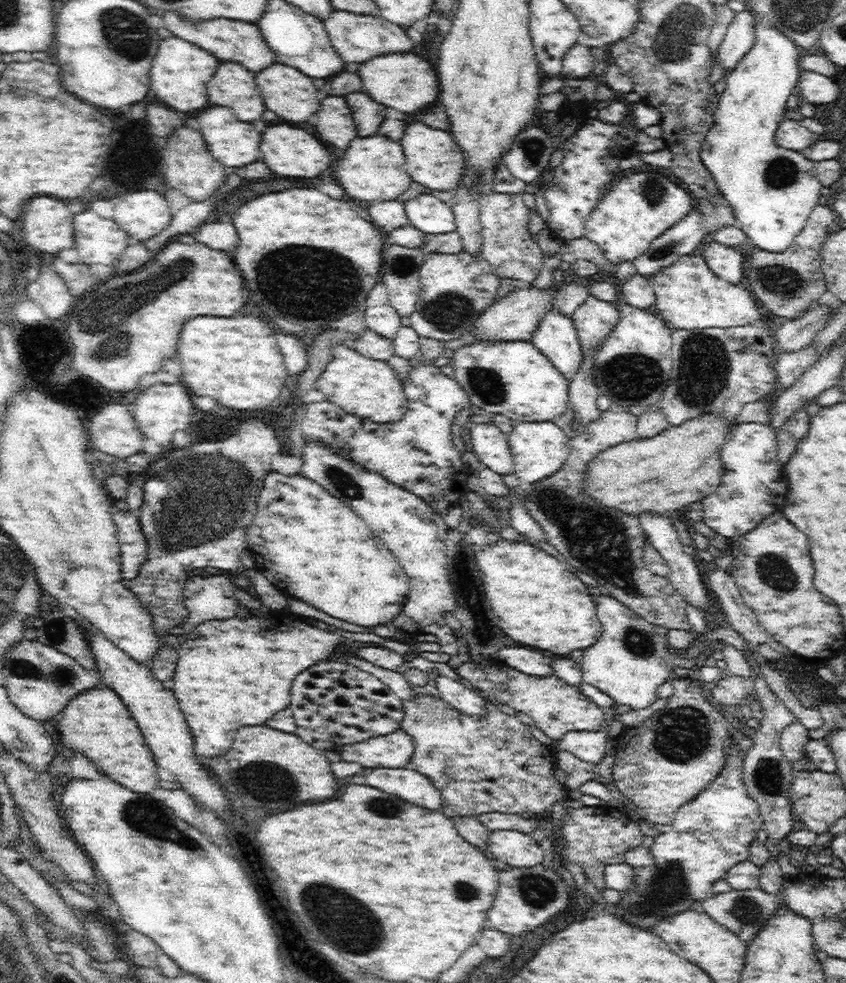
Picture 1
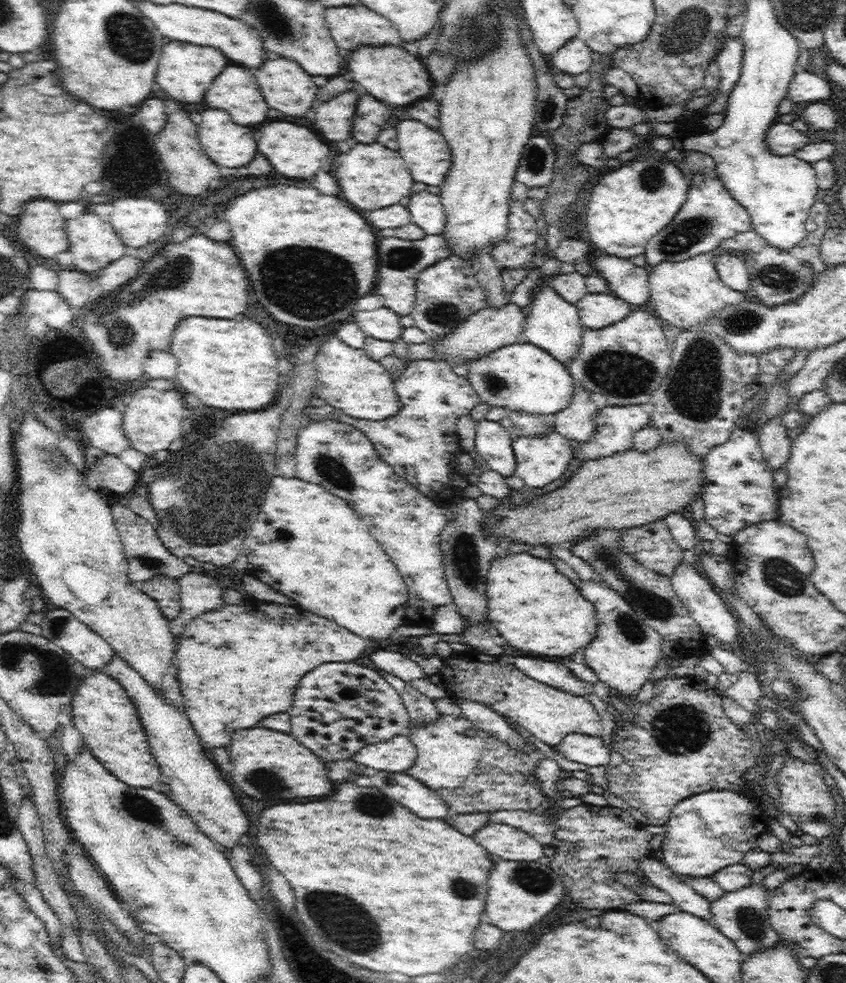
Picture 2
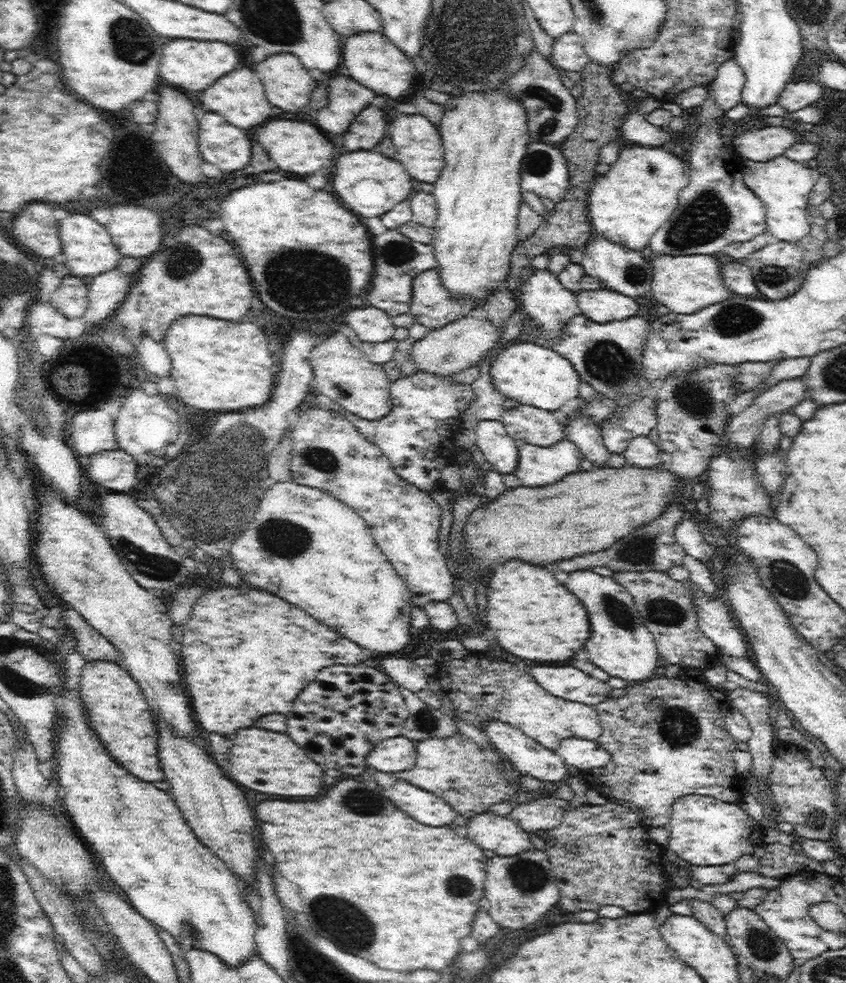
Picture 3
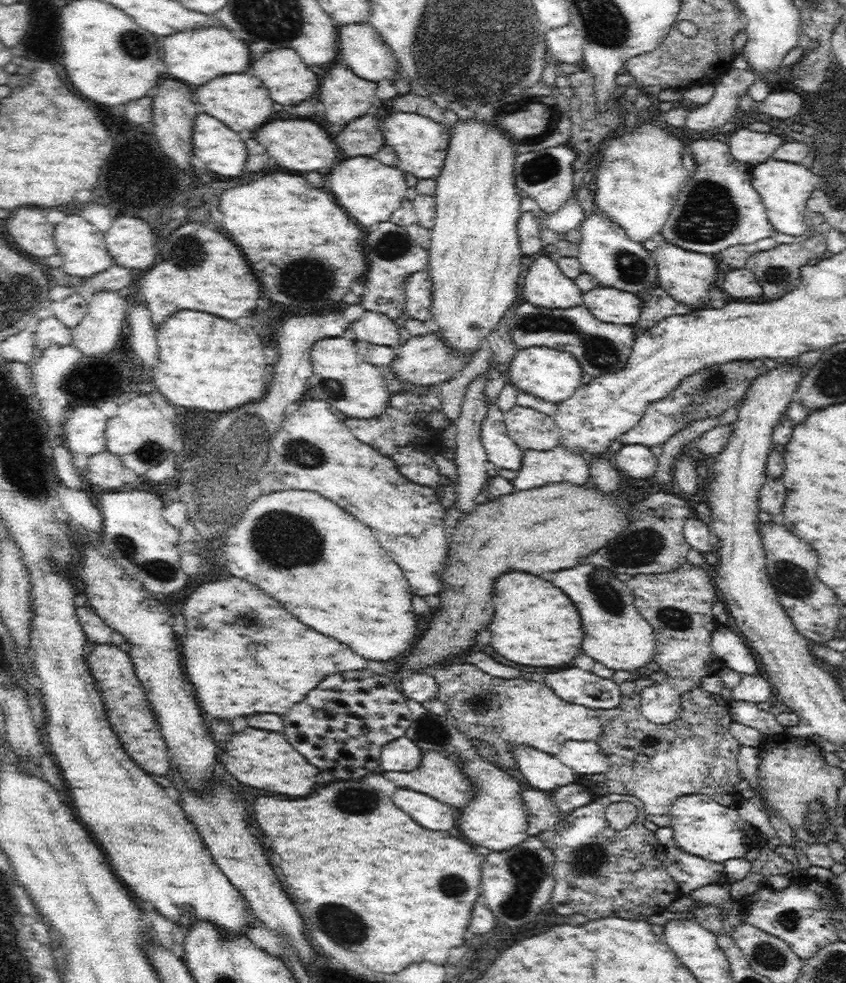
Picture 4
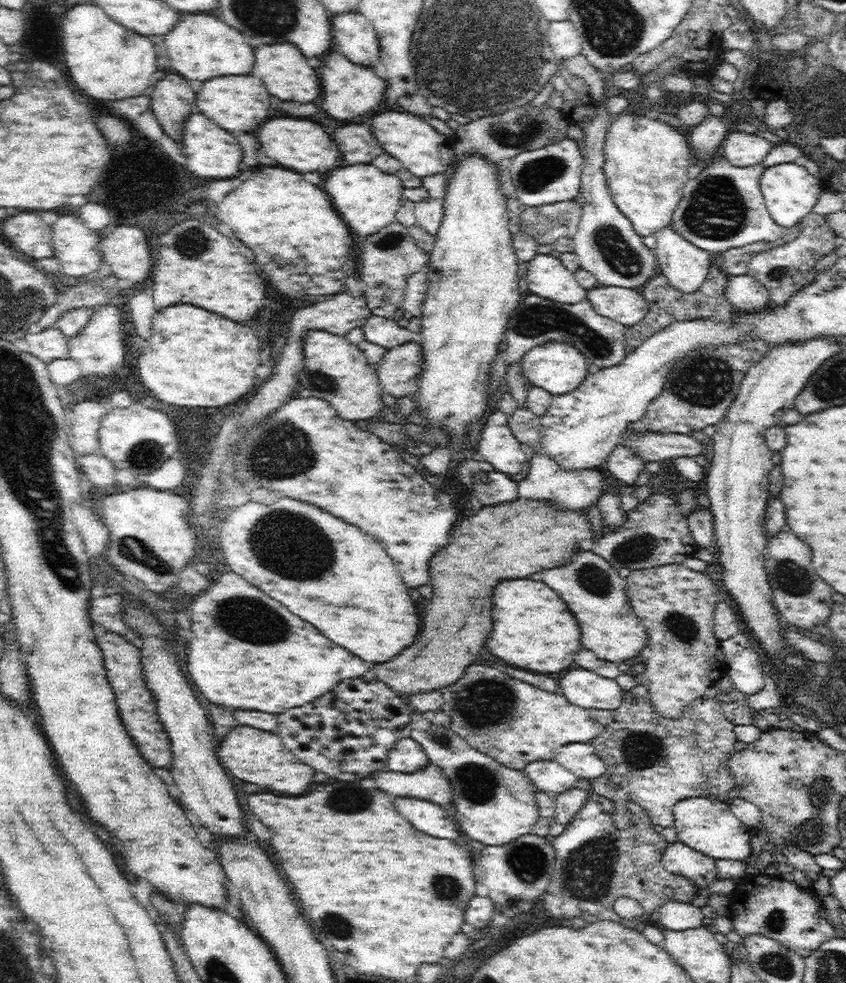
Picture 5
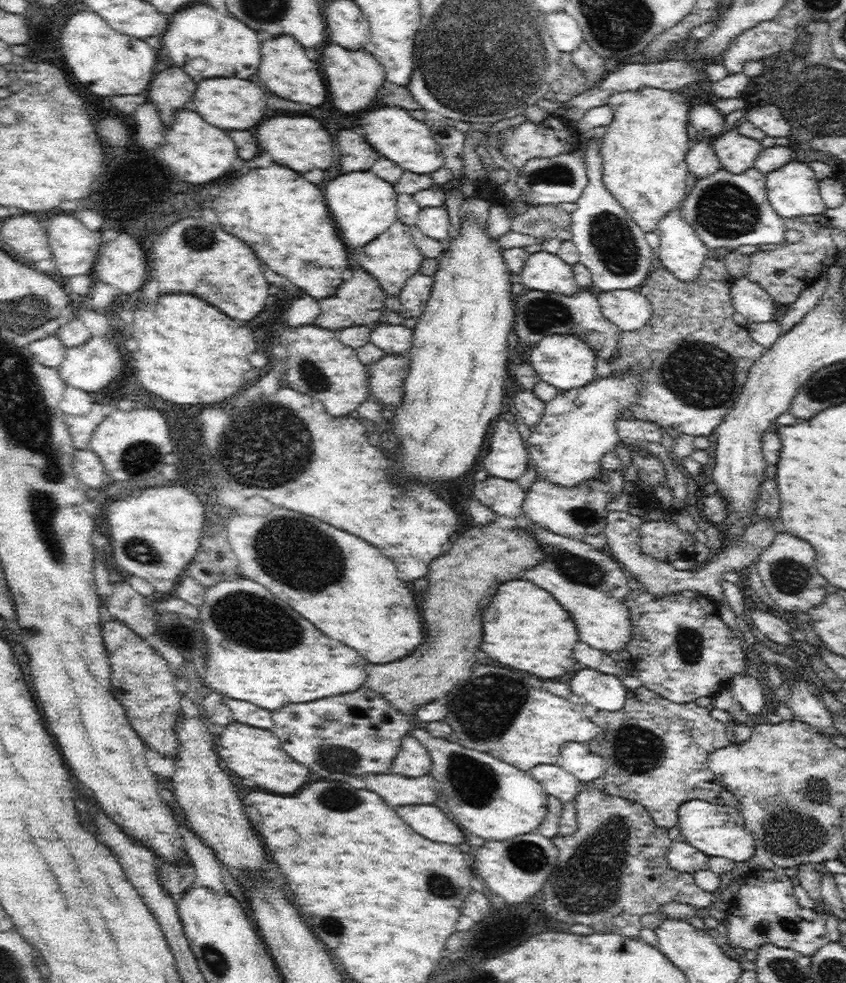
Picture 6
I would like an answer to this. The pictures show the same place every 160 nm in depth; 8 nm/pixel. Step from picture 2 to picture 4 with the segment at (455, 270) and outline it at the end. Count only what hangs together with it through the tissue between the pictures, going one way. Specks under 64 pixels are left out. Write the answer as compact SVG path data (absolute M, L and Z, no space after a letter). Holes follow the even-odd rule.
M429 271L414 272L405 290L405 317L425 322L431 318L432 278Z

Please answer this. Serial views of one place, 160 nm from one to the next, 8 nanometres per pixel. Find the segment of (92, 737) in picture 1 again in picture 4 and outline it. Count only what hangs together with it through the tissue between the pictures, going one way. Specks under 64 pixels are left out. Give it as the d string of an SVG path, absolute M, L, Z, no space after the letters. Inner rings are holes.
M95 644L86 659L96 687L102 695L106 715L112 723L112 729L116 730L120 743L124 745L125 752L146 772L165 776L172 768L168 746L146 691L134 672L128 651L110 644Z

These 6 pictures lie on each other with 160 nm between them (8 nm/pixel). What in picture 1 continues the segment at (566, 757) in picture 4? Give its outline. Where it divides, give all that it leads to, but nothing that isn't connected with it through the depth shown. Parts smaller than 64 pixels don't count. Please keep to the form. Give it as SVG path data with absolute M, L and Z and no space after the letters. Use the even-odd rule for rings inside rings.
M572 730L567 732L557 744L561 751L568 751L584 762L598 764L609 748L606 730Z

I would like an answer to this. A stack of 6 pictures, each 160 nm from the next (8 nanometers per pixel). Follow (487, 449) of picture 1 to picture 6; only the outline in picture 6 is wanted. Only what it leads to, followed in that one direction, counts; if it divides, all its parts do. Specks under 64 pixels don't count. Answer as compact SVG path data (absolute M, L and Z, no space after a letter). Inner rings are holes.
M499 417L488 446L488 454L482 459L483 467L492 477L517 481L527 472L529 454L517 424Z

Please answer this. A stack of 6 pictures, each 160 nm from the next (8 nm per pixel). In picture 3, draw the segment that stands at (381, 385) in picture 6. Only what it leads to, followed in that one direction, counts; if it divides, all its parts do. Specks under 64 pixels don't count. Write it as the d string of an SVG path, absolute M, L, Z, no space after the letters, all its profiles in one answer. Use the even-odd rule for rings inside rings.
M460 317L439 329L429 330L423 339L415 341L411 350L412 360L420 372L431 372L438 376L453 376L466 368L475 366L500 340L503 328L489 320L475 317Z

